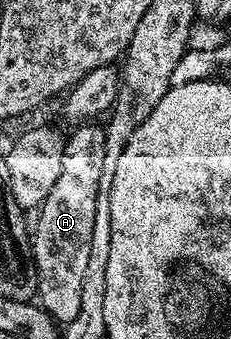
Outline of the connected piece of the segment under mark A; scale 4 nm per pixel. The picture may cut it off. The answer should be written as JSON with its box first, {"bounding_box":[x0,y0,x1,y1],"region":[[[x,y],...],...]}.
{"bounding_box":[30,123,106,323],"region":[[[80,123],[75,126],[76,129],[72,134],[67,134],[64,143],[64,154],[62,155],[62,171],[58,175],[58,179],[54,183],[54,187],[50,187],[50,195],[46,195],[44,204],[40,206],[38,212],[35,214],[36,225],[34,221],[34,228],[30,233],[30,240],[32,243],[32,261],[36,264],[36,292],[38,294],[38,304],[41,309],[48,312],[53,321],[57,323],[67,323],[72,321],[78,315],[78,311],[82,308],[82,278],[86,276],[86,266],[90,259],[90,238],[94,235],[94,211],[98,203],[98,183],[102,175],[102,163],[106,159],[106,135],[103,128],[96,123]]]}

